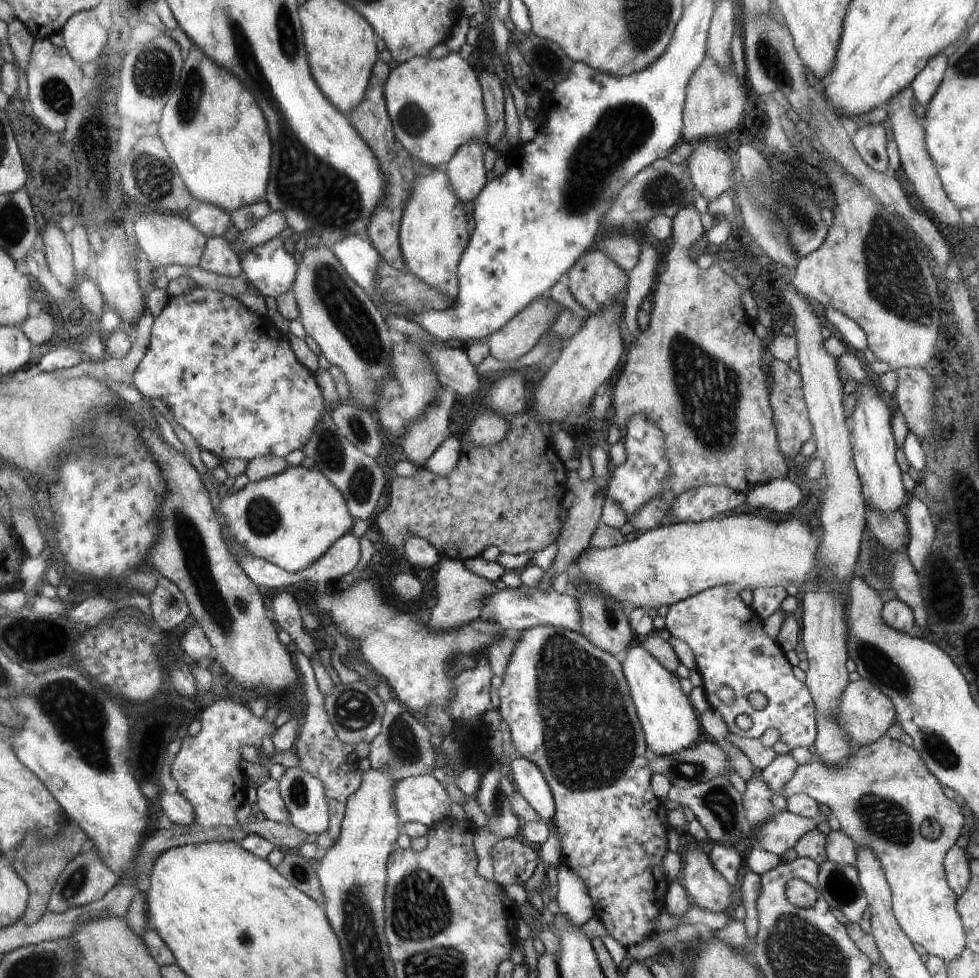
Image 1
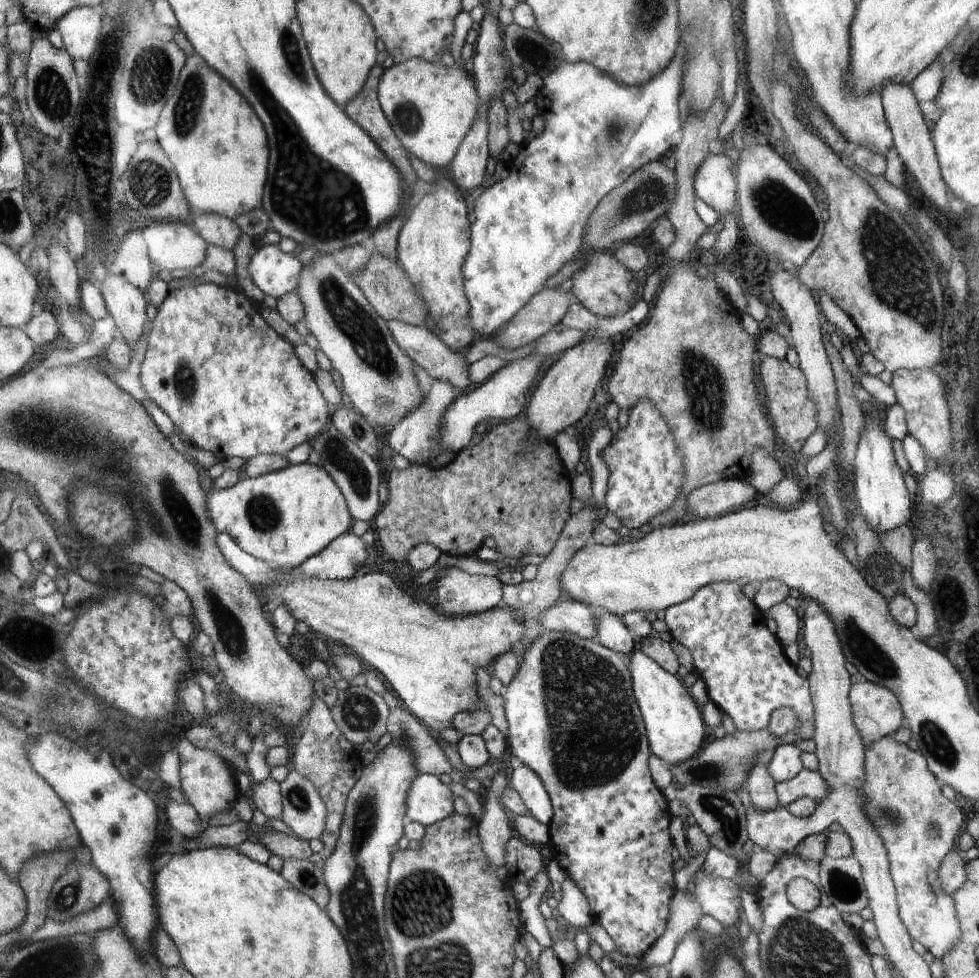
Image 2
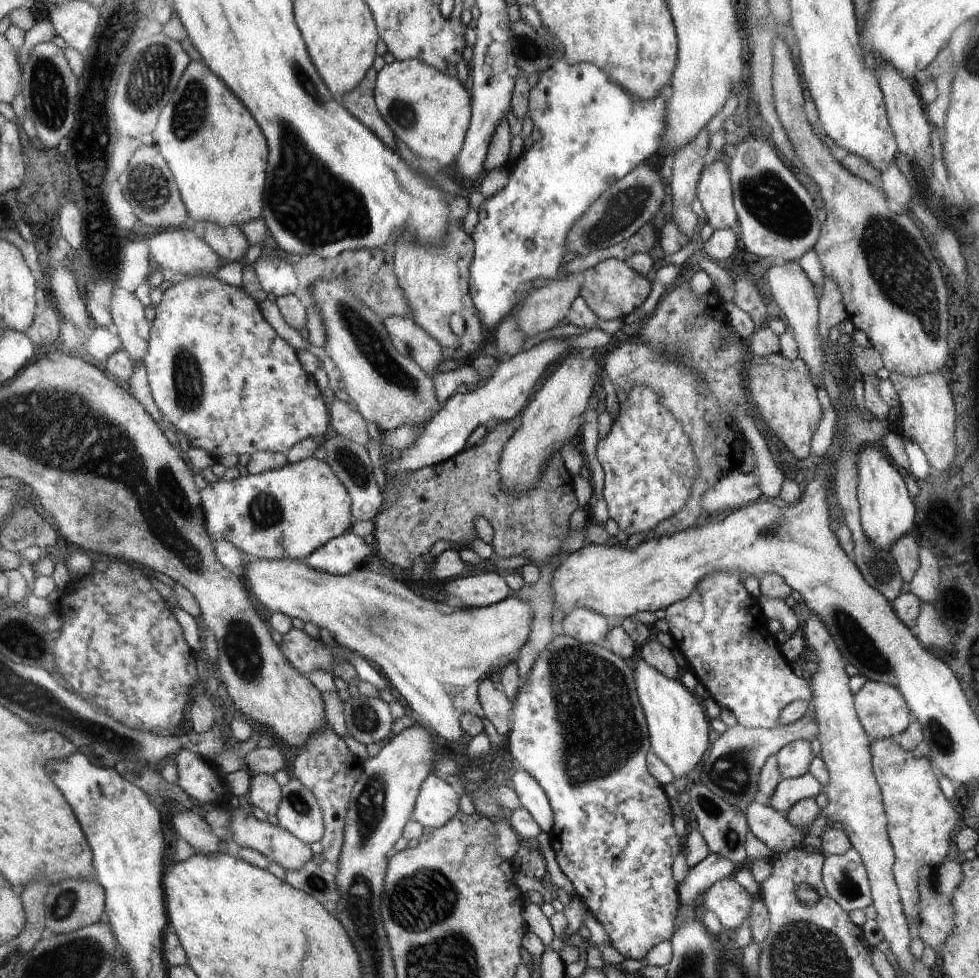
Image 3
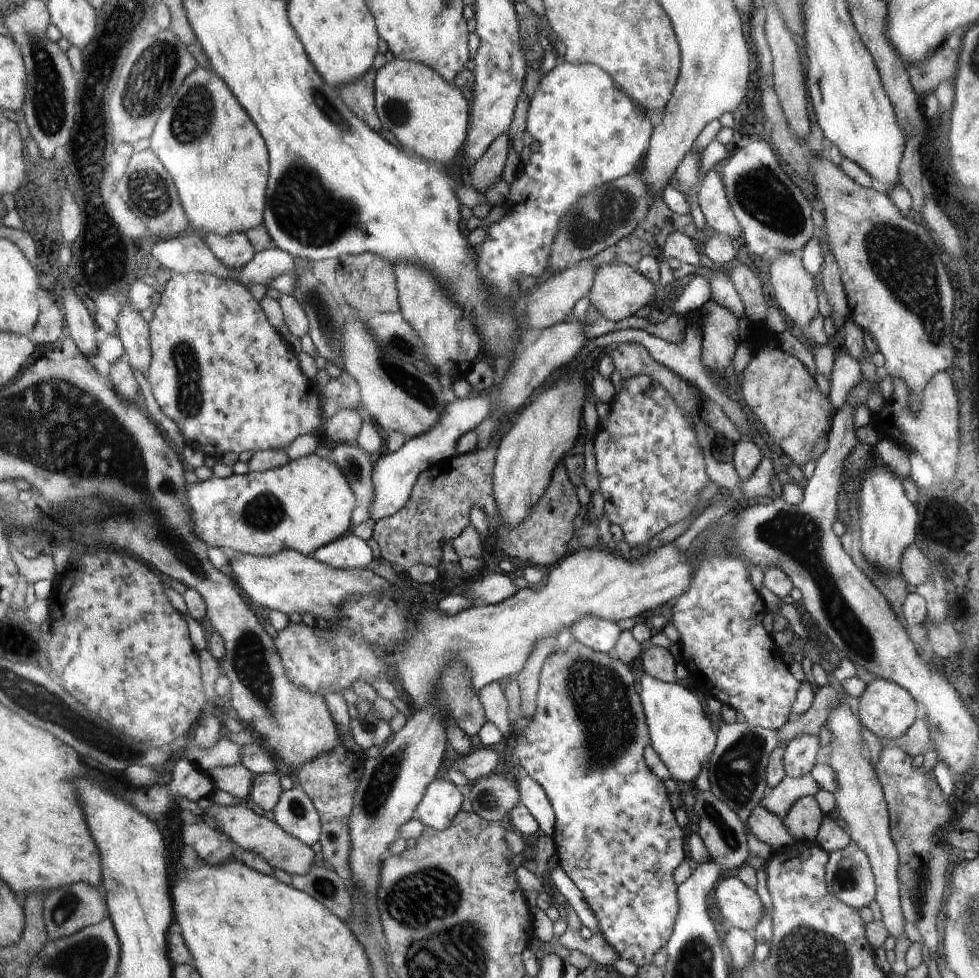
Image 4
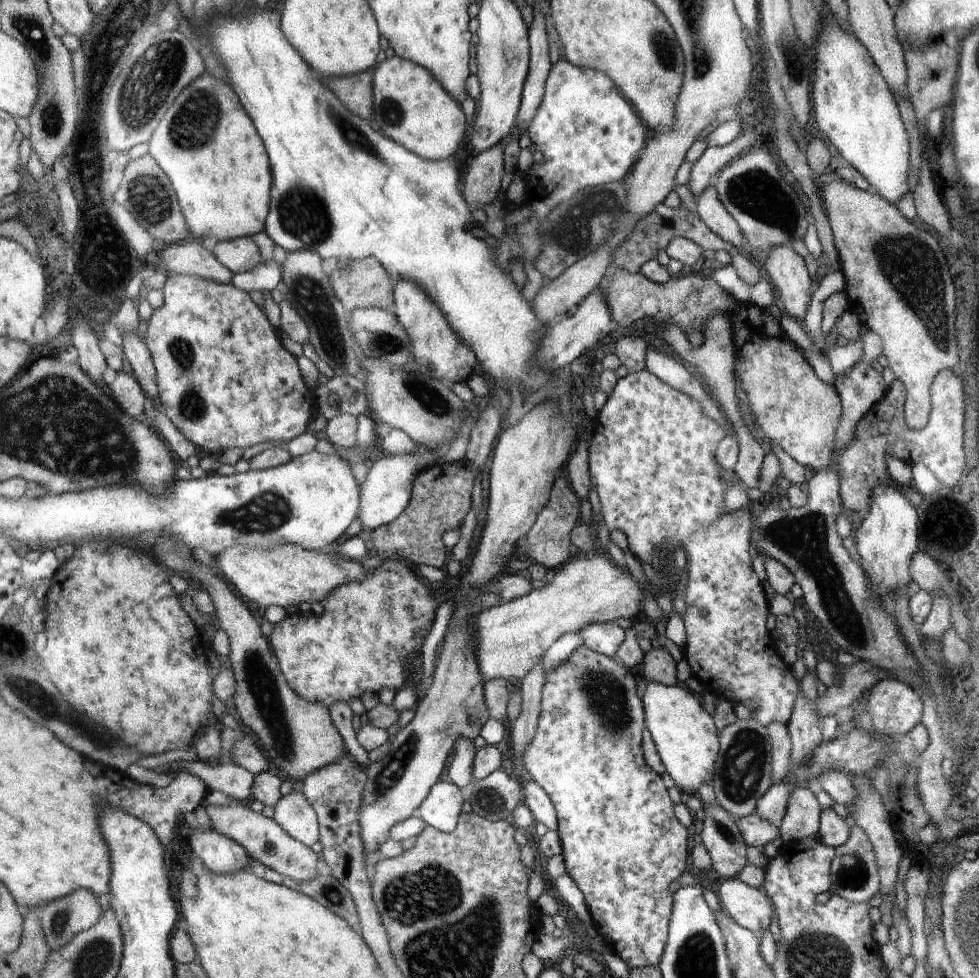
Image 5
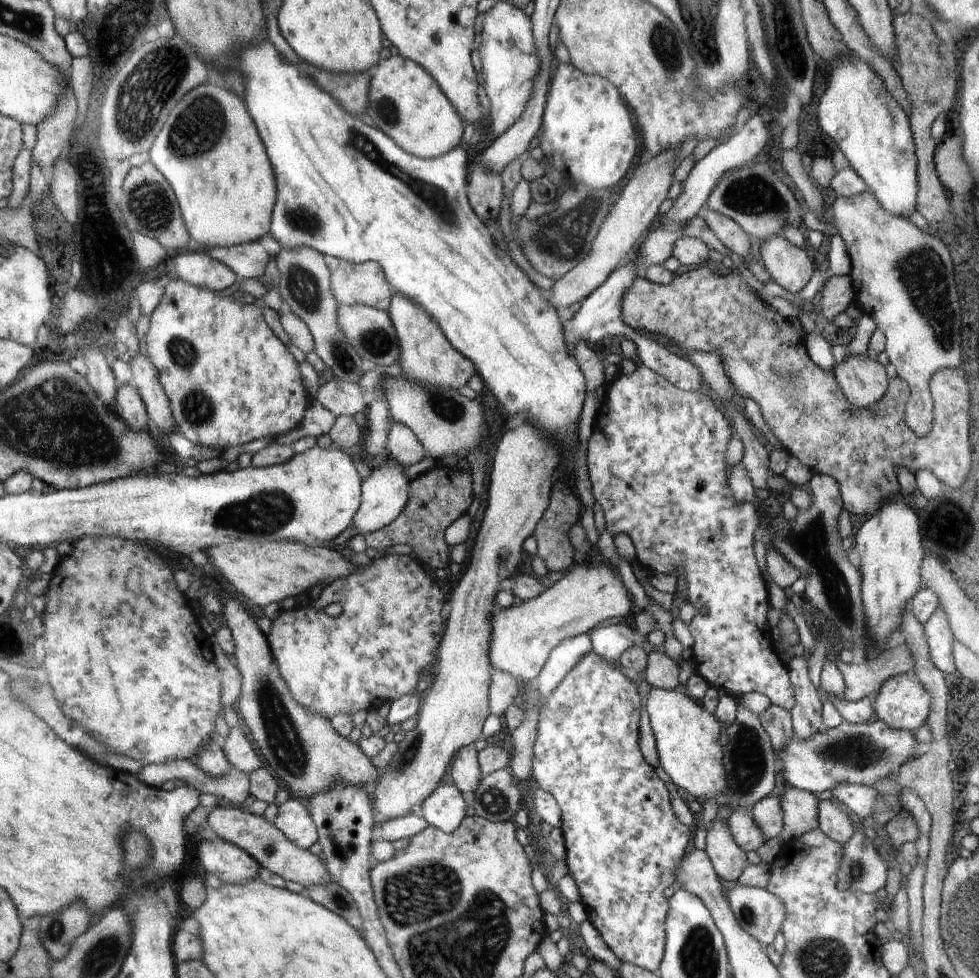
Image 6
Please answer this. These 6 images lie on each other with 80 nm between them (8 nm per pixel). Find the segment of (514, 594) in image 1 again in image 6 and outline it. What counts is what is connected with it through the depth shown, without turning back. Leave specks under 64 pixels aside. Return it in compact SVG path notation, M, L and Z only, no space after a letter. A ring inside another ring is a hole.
M625 623L594 628L588 632L588 636L595 654L614 663L620 659L624 650L632 646L640 646L643 649L647 637Z

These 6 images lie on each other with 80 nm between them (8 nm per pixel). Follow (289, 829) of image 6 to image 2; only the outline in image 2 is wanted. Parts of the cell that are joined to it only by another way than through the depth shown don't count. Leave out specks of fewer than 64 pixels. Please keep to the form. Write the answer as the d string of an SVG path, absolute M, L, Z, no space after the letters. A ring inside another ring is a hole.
M292 770L279 786L283 807L281 820L303 840L320 839L328 814L314 782L304 778L298 770Z

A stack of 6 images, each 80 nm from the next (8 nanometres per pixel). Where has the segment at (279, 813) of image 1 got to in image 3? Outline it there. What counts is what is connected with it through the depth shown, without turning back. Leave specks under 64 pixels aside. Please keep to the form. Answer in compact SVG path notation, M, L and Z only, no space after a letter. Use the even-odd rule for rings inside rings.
M252 775L248 800L267 815L276 815L282 799L281 787L272 775Z

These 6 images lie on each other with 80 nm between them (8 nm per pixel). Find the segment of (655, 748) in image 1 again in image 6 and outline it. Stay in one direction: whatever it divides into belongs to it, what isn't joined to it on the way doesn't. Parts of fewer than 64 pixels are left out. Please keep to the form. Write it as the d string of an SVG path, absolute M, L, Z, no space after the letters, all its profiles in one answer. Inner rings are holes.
M652 687L645 711L654 734L660 767L672 779L678 789L682 788L703 804L710 798L722 801L730 790L730 782L724 770L720 735L724 728L707 712L701 702L690 697L684 688L665 690Z

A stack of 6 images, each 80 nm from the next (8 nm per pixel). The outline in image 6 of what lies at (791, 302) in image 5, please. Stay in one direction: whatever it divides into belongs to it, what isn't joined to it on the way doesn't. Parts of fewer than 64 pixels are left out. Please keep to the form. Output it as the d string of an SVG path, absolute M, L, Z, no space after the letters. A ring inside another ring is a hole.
M774 235L761 241L760 256L760 262L772 281L792 294L800 292L815 271L808 253L790 243L783 235Z

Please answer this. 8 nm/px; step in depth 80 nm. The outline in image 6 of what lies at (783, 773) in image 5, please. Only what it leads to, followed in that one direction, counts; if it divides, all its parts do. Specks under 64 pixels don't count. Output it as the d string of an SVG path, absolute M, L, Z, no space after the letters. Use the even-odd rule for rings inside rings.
M771 705L760 714L759 720L770 738L774 752L784 748L784 744L792 740L792 718L790 712L786 712L784 708Z

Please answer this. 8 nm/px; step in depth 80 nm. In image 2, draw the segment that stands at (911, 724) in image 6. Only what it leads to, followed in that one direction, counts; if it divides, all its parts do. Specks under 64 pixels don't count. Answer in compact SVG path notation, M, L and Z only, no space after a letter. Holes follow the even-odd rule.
M872 682L851 684L848 702L852 722L864 743L891 736L905 721L896 696Z

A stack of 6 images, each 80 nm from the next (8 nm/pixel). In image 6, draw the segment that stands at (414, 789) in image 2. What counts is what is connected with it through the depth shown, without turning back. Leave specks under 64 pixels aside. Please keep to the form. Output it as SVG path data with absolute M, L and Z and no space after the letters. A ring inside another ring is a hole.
M439 784L421 806L429 826L445 833L455 833L466 816L467 804L452 784Z

